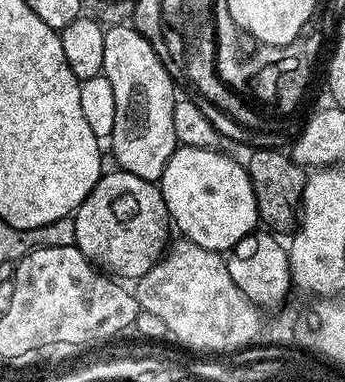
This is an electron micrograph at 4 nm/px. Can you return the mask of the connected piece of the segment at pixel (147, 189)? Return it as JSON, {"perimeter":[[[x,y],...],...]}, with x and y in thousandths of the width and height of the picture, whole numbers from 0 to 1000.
{"perimeter":[[[357,448],[304,450],[287,479],[249,510],[249,521],[220,545],[220,649],[249,668],[270,694],[336,730],[403,730],[458,688],[490,649],[487,599],[493,571],[475,516],[464,505],[455,476],[400,469],[400,458],[377,458]]]}

